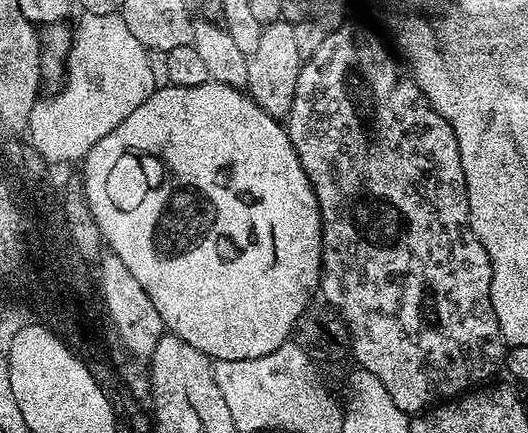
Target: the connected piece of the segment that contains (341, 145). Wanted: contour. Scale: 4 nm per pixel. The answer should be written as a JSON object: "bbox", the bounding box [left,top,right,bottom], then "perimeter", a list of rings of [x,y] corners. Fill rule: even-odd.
{"bbox":[286,23,506,415],"perimeter":[[[345,23],[339,29],[331,30],[325,36],[322,47],[318,47],[318,51],[314,51],[312,57],[307,58],[300,66],[300,74],[298,75],[298,83],[296,84],[296,94],[294,95],[294,103],[290,103],[290,111],[286,118],[286,128],[288,138],[294,147],[294,151],[298,155],[298,159],[302,163],[302,171],[306,171],[306,175],[312,184],[314,195],[318,199],[318,207],[320,208],[320,222],[322,223],[322,263],[320,264],[320,288],[319,292],[324,293],[324,297],[329,306],[335,309],[344,322],[348,324],[348,339],[350,342],[350,353],[361,370],[370,375],[374,375],[378,379],[378,383],[382,383],[382,387],[386,387],[386,391],[390,391],[390,399],[394,399],[394,403],[404,413],[409,415],[419,415],[441,403],[447,403],[453,399],[459,398],[461,395],[467,394],[469,391],[475,390],[477,387],[483,386],[496,372],[501,372],[504,355],[506,352],[506,342],[504,335],[500,331],[500,324],[496,318],[496,312],[492,306],[492,264],[486,255],[486,251],[482,247],[482,243],[474,235],[471,225],[468,224],[468,192],[466,191],[466,175],[462,171],[462,159],[458,155],[458,139],[454,135],[454,131],[446,123],[446,119],[442,119],[434,112],[427,99],[420,93],[420,88],[412,80],[407,72],[396,70],[398,61],[390,52],[389,46],[383,40],[372,37],[372,33],[368,29],[363,29],[360,25],[351,25]]]}

